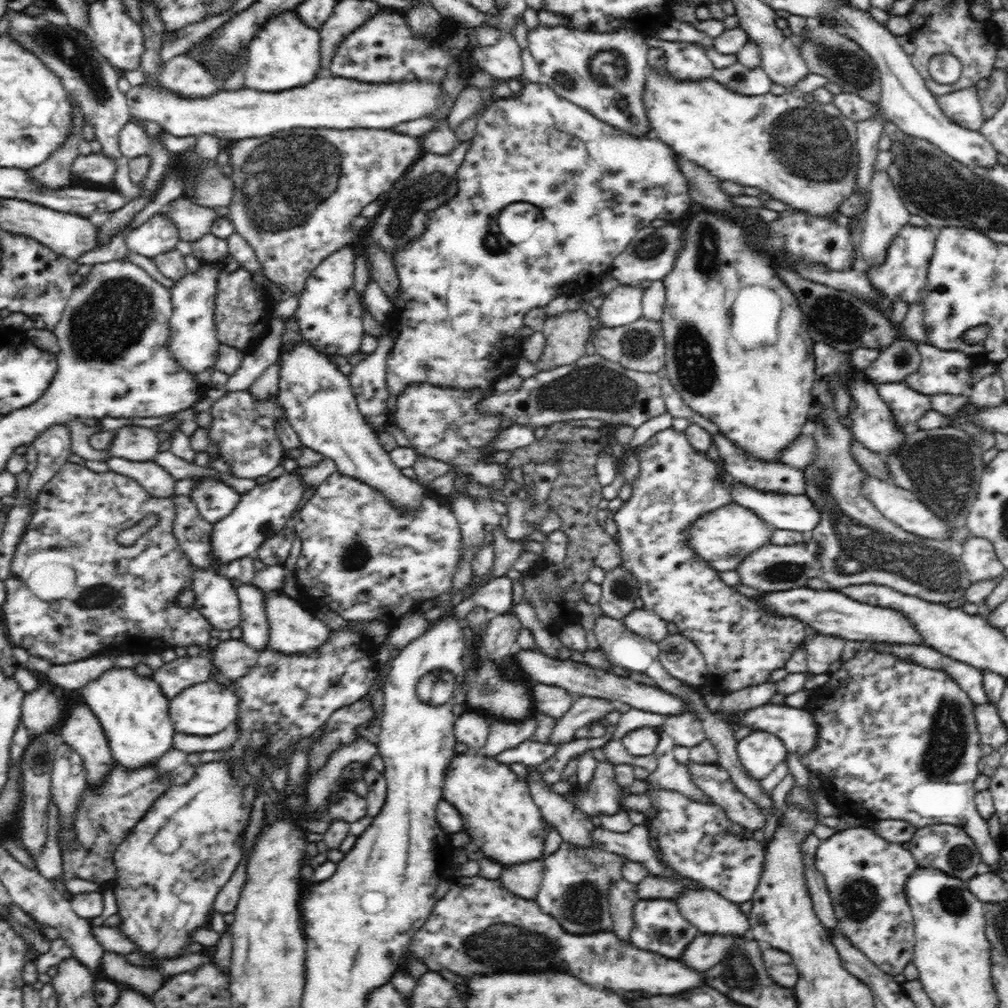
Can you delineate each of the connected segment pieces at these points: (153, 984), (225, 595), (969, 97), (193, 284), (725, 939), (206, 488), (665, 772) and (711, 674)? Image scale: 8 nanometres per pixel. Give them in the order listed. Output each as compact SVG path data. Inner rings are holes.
M104 952L101 969L108 976L108 980L117 984L128 984L132 989L149 997L156 993L166 980L158 968L129 964L124 955L113 952Z
M194 567L191 572L195 608L214 629L228 630L239 626L241 610L237 588L228 577L212 570Z
M976 86L947 95L935 96L942 112L964 128L978 131L985 123L981 99L976 95Z
M210 262L200 265L193 273L176 281L171 288L172 316L168 322L168 351L180 367L196 375L214 368L217 346L220 344L215 329L216 294L220 269Z
M699 934L692 940L692 942L686 947L683 954L678 957L678 960L682 960L684 965L688 968L696 970L696 972L704 972L708 968L712 968L714 965L718 965L723 960L723 956L727 951L727 948L740 937L745 936L734 936L733 934L728 934L728 936L720 936L719 934Z
M198 477L197 480L198 484L192 488L190 499L210 525L229 516L240 503L241 495L219 478Z
M656 727L658 744L655 748L655 756L658 760L658 768L645 778L649 790L677 790L682 792L690 800L711 802L711 798L698 788L686 765L680 764L674 754L674 741L665 733L663 727Z
M672 427L656 432L646 440L636 453L639 458L640 472L632 484L632 497L616 514L614 522L618 527L616 544L621 549L621 567L628 569L639 582L639 598L644 602L643 608L651 610L664 621L672 622L681 635L688 637L702 651L707 664L707 677L704 687L721 695L742 690L748 686L758 686L770 682L770 674L786 666L792 652L806 640L806 626L792 617L778 617L763 608L759 597L746 597L726 585L718 576L718 570L702 561L688 543L688 528L696 520L718 508L732 503L732 478L723 470L723 462L718 465L708 457L700 454L688 442L684 432ZM722 472L722 478L718 478Z

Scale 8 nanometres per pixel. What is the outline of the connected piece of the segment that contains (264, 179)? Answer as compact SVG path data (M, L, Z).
M304 128L304 130L295 129L292 132L279 131L269 136L228 143L226 148L229 154L230 166L232 166L233 170L230 177L234 179L235 185L231 203L227 206L229 214L227 214L226 217L232 221L235 232L242 236L254 249L256 258L261 264L264 277L276 285L278 289L287 290L296 297L305 289L307 279L311 276L310 272L312 272L322 260L326 260L332 252L338 252L340 248L346 248L346 246L351 247L352 244L356 244L358 233L357 230L352 229L350 224L352 224L352 220L354 220L356 216L360 216L362 208L368 206L368 204L374 202L374 200L377 200L380 194L389 192L390 188L392 188L392 184L394 184L424 153L421 139L396 132L393 129L376 128L350 128L346 130L326 129L320 130L320 132L318 132L318 130L314 132L314 130L308 130L308 128Z

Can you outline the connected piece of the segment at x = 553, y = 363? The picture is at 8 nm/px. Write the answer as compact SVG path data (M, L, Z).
M581 308L549 315L541 330L546 346L535 368L538 371L547 371L572 364L582 358L585 355L585 346L591 340L594 331L590 327L590 318Z

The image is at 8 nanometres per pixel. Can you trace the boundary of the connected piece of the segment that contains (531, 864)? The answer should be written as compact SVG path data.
M542 859L502 866L500 882L506 886L508 892L524 900L534 900L543 881L543 869Z

